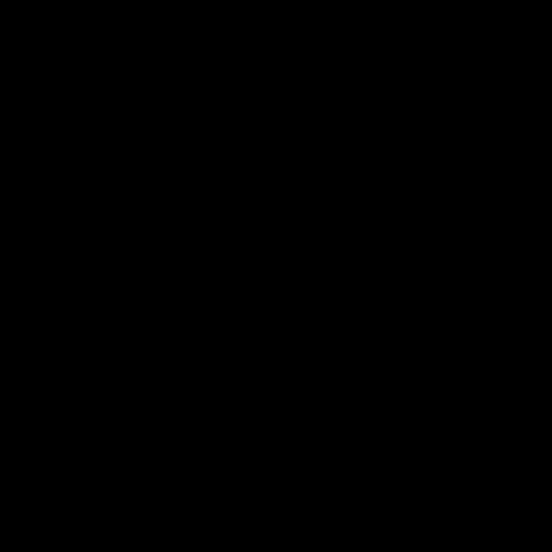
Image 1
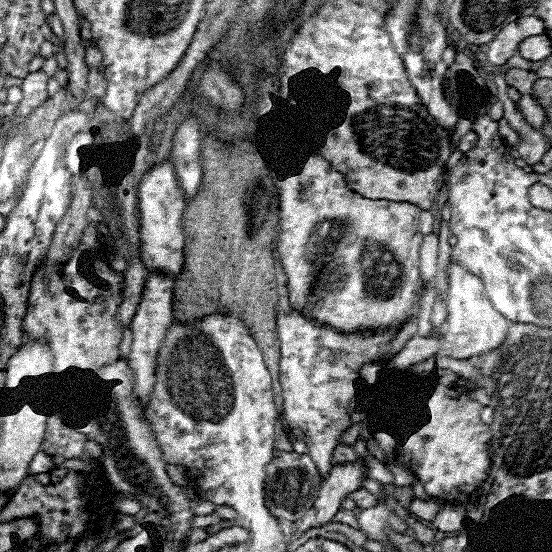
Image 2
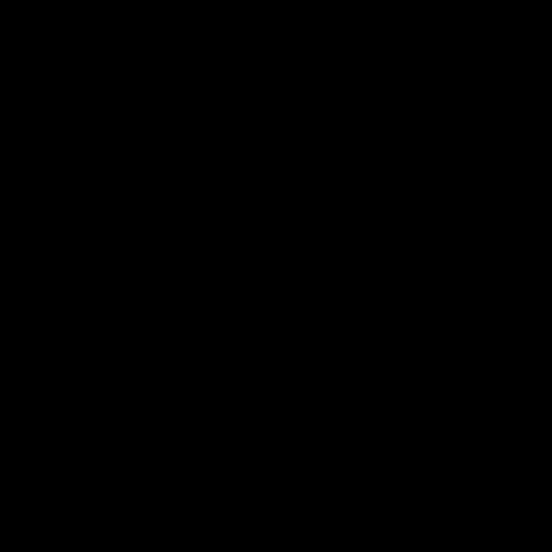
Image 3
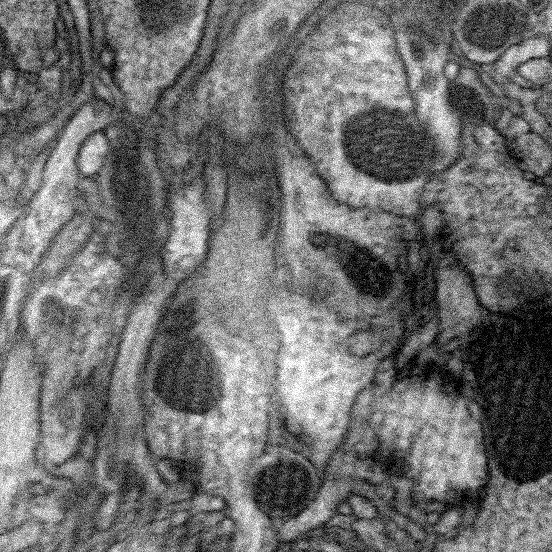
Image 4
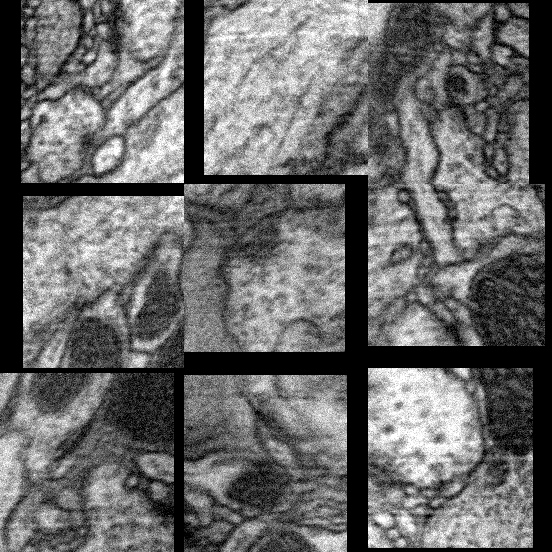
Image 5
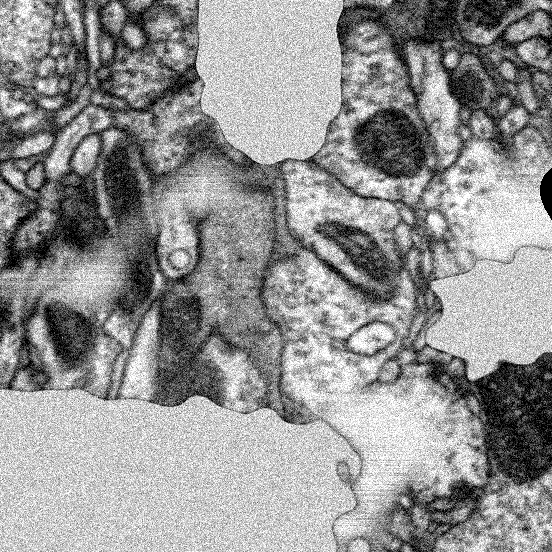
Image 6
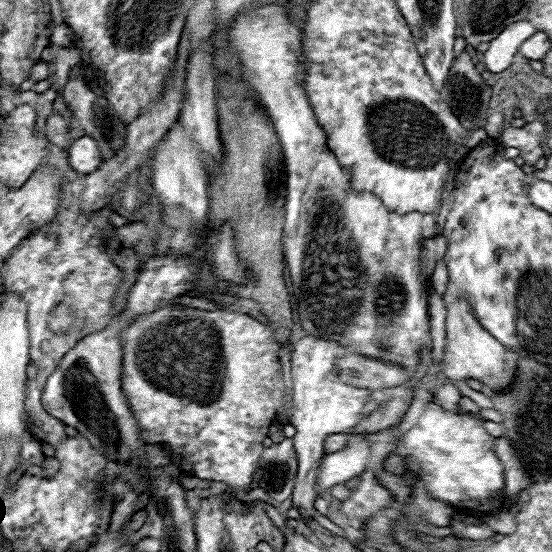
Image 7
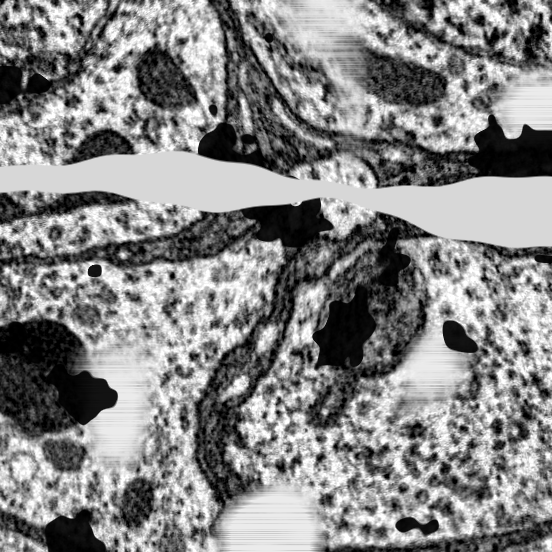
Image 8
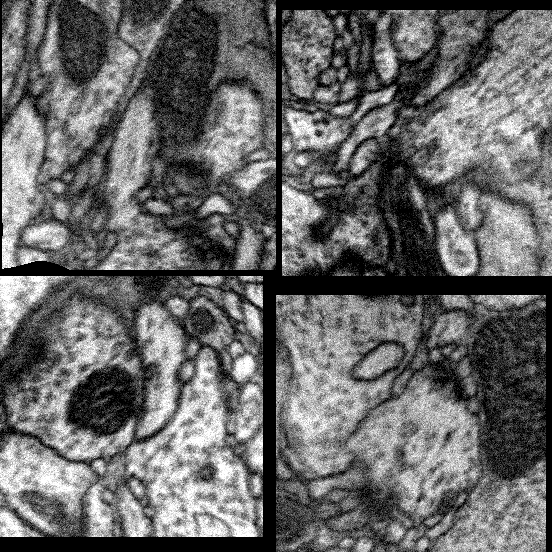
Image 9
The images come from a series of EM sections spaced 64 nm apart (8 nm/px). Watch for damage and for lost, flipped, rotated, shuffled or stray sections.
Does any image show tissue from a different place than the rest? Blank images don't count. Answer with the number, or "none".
8

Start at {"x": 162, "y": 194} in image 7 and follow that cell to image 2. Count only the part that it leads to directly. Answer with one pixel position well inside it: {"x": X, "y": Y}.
{"x": 161, "y": 200}

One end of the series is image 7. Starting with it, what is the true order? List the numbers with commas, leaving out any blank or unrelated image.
7, 2, 4, 6, 9, 5

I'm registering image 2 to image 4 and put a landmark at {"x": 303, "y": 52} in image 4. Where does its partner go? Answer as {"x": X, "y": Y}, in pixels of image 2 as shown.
{"x": 299, "y": 60}

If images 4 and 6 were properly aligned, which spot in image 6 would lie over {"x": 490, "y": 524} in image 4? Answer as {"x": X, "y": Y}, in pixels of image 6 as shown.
{"x": 491, "y": 523}

